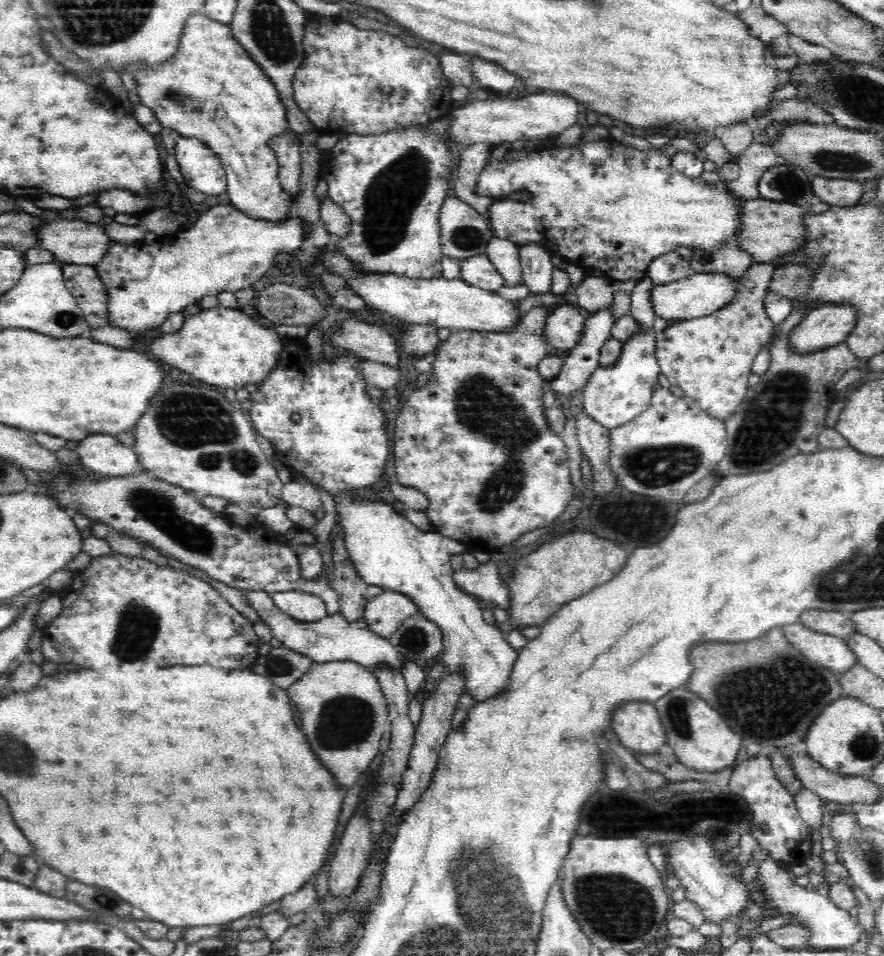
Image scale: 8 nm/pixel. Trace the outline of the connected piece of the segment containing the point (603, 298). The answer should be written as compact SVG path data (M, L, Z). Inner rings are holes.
M586 271L580 284L577 284L571 295L571 298L576 299L586 314L610 308L614 300L612 284L608 282L606 277L600 276L599 272L596 275L596 272Z

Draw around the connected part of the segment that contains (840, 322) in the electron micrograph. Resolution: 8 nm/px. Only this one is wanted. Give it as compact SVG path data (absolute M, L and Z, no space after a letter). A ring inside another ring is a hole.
M820 306L809 312L803 320L790 331L788 347L796 353L811 353L844 343L855 323L855 310L849 306Z

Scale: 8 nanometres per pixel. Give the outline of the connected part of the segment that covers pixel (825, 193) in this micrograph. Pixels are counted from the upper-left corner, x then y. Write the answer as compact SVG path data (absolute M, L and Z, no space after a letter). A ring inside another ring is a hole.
M810 176L815 195L831 206L856 204L864 193L863 183L856 180Z

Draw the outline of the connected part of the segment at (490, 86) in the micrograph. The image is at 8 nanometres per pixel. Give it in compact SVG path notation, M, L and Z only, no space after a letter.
M470 56L472 74L480 82L482 88L493 92L508 92L518 86L518 76L506 74L500 66L490 66L490 62L482 62L480 58Z

